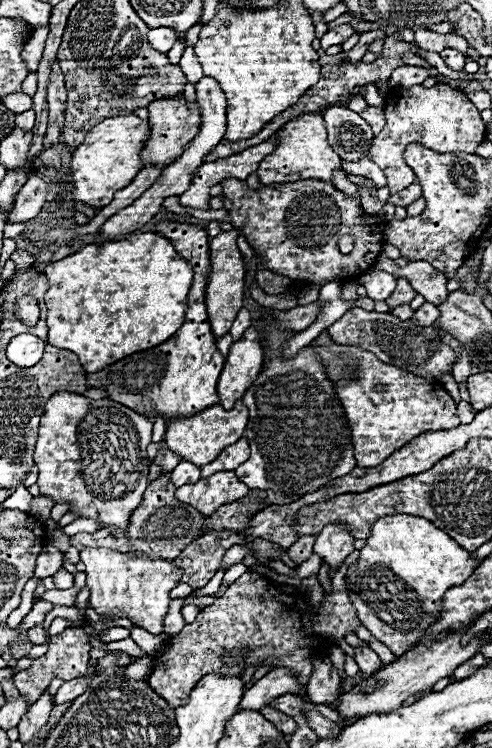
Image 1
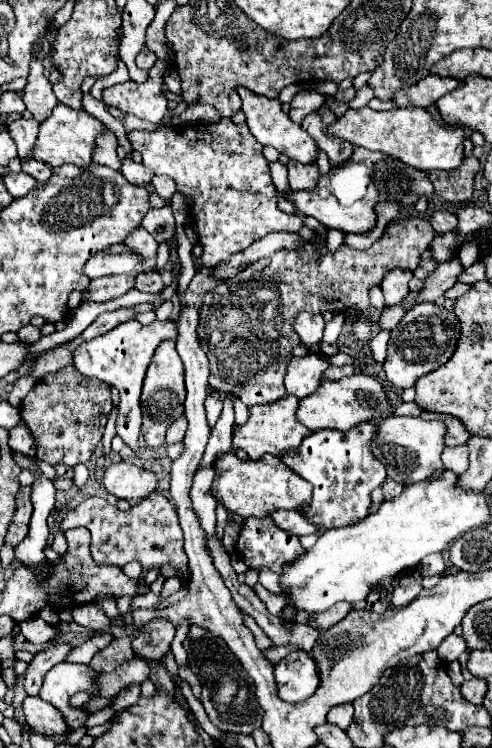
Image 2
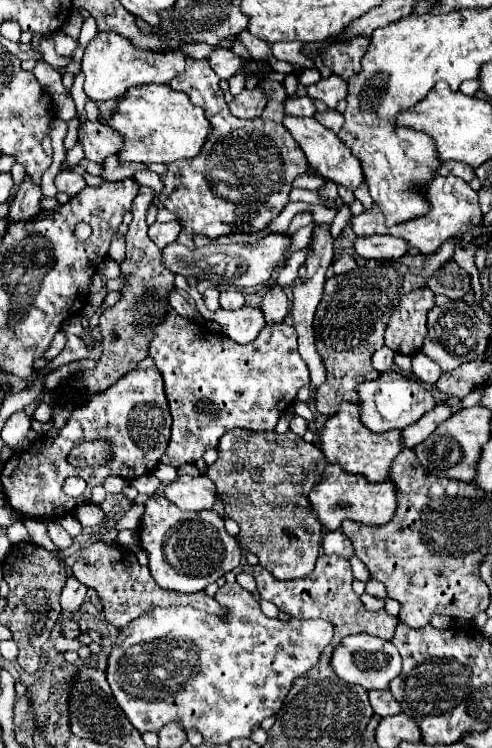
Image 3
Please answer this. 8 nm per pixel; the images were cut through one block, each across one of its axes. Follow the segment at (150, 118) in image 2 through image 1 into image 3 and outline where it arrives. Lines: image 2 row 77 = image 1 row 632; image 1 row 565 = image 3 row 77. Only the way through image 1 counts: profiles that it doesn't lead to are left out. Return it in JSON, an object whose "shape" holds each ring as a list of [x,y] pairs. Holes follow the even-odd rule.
{"shape":[[[98,32],[94,40],[84,48],[82,56],[82,72],[86,76],[84,92],[92,100],[110,100],[116,96],[122,96],[128,88],[140,86],[140,84],[168,84],[176,74],[184,72],[184,54],[182,52],[168,52],[168,54],[156,54],[156,50],[144,50],[138,46],[132,46],[128,38],[116,32]]]}

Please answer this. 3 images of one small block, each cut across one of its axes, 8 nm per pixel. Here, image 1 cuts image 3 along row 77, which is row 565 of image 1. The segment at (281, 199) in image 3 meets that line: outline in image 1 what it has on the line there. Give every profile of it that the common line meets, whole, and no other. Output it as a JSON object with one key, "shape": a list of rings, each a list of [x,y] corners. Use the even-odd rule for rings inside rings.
{"shape":[[[222,530],[196,538],[178,558],[174,558],[174,564],[184,570],[182,582],[188,582],[194,590],[206,586],[218,570],[220,556],[224,556],[232,544],[244,544],[244,536]]]}

